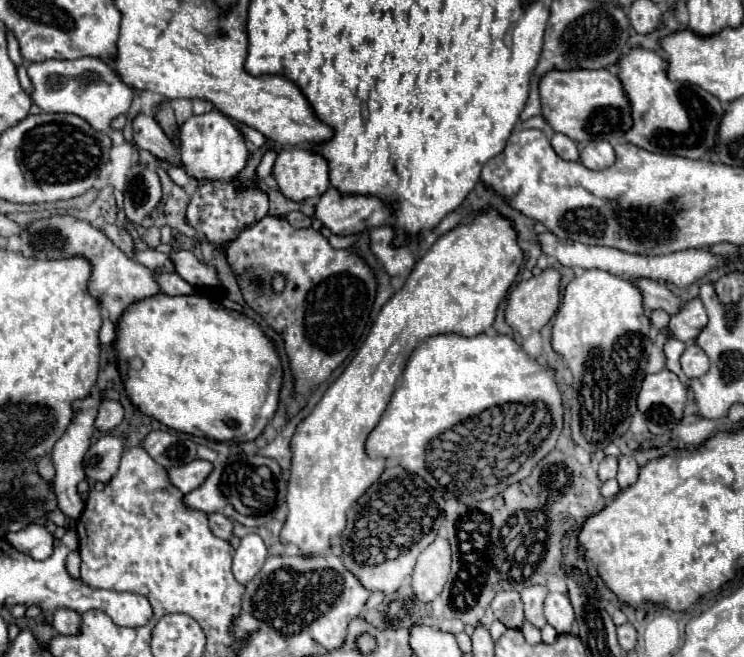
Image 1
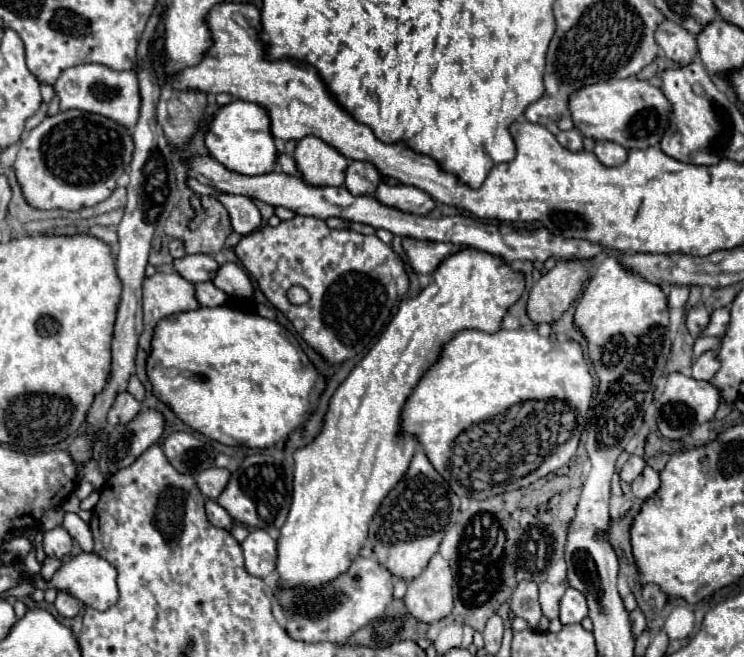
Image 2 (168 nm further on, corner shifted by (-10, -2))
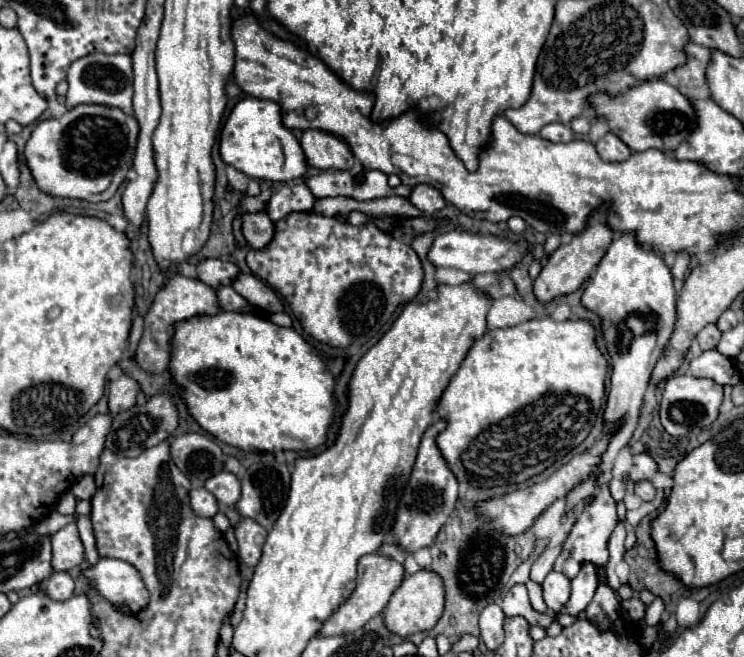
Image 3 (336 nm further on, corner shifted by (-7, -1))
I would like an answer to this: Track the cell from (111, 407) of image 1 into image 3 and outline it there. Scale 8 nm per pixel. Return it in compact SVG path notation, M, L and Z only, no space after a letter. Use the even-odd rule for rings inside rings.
M122 374L118 380L110 382L110 394L108 394L110 414L116 416L118 412L132 408L136 404L138 392L140 392L140 384L128 374Z

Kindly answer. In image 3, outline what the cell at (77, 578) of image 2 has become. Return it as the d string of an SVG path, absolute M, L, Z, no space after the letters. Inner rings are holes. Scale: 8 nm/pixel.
M102 558L84 574L90 578L96 592L114 604L126 604L134 614L144 610L150 602L150 592L140 572L124 560Z

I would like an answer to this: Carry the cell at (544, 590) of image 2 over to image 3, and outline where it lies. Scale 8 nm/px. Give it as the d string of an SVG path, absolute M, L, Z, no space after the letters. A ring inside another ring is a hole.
M550 572L542 582L544 602L552 612L558 612L570 598L570 578L560 572Z

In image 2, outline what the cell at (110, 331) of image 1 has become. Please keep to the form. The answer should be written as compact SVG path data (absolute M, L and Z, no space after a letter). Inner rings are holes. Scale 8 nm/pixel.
M136 375L131 376L127 391L140 402L145 398L146 391Z

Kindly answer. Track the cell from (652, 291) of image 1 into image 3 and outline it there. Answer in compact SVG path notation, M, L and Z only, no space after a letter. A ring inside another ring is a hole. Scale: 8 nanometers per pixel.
M708 324L708 328L704 328L698 336L696 336L696 342L700 344L702 350L714 350L718 340L720 340L722 332L714 326L714 324Z

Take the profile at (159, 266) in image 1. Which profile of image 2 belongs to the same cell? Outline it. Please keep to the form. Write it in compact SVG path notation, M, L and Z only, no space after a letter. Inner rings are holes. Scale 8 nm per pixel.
M185 255L181 259L173 259L173 269L187 281L211 281L217 271L217 261L211 255Z

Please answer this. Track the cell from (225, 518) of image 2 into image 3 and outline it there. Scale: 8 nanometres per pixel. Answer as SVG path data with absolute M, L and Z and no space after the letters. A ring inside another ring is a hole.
M206 488L190 490L190 506L192 506L194 514L198 514L202 518L214 518L214 514L218 512L218 502Z

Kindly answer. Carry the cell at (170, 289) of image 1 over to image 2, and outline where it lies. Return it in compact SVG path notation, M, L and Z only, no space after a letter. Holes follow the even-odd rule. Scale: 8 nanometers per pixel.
M211 281L195 283L195 297L199 305L205 305L205 307L217 307L227 301L227 295L221 289L217 289Z

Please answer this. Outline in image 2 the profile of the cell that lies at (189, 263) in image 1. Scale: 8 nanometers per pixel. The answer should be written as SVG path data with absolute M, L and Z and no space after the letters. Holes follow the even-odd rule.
M223 263L213 277L213 285L231 297L251 297L253 293L247 273L237 263Z

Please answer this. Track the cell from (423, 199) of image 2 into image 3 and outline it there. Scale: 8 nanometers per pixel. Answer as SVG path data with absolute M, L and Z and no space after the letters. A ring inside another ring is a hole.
M418 184L408 198L416 208L420 208L424 214L434 214L446 206L444 196L430 184Z

